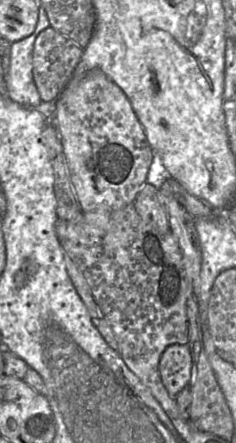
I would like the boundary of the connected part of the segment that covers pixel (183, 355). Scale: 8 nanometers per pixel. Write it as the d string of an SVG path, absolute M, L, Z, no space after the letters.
M188 346L167 347L160 356L158 371L163 386L174 399L190 382L191 354Z

